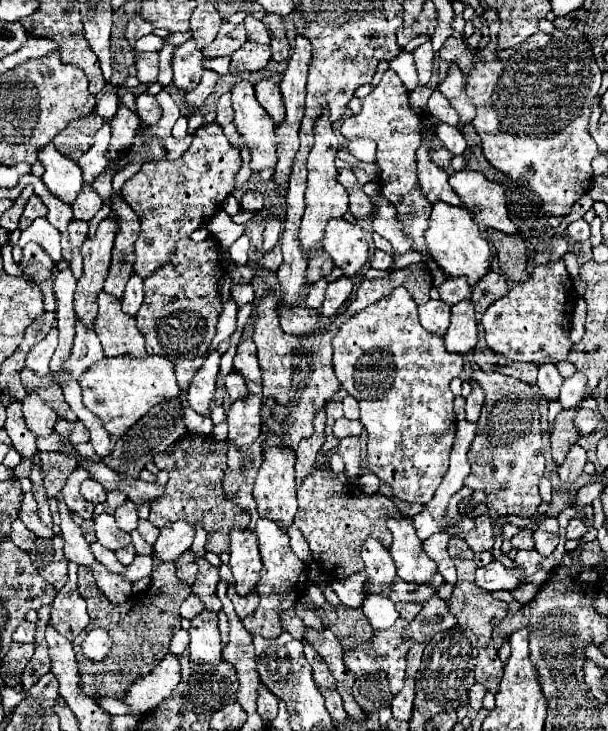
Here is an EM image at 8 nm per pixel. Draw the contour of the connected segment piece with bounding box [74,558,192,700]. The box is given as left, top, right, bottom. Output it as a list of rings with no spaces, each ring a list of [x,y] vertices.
[[[154,558],[152,582],[150,582],[148,590],[142,594],[130,596],[128,602],[124,602],[124,604],[108,602],[108,598],[100,594],[100,590],[96,588],[96,584],[92,580],[92,574],[84,566],[80,566],[80,570],[78,570],[78,590],[88,604],[90,624],[86,630],[104,628],[110,634],[110,638],[114,640],[112,654],[102,662],[84,660],[84,654],[80,650],[82,636],[78,636],[74,640],[74,652],[76,652],[80,678],[82,678],[82,692],[88,692],[88,696],[92,696],[94,700],[100,700],[102,696],[120,698],[124,692],[124,686],[132,684],[132,680],[136,680],[138,676],[148,672],[148,668],[152,668],[152,664],[158,664],[162,660],[162,656],[168,654],[170,638],[174,636],[174,632],[180,630],[182,618],[178,614],[178,608],[180,608],[182,600],[188,598],[192,588],[176,578],[176,568],[172,562]]]

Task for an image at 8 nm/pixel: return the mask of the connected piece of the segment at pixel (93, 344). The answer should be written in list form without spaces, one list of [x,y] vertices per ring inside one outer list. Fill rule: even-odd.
[[[76,318],[76,338],[74,338],[74,348],[72,348],[72,356],[66,362],[66,368],[70,372],[70,376],[80,378],[84,374],[84,370],[88,370],[92,364],[104,360],[104,352],[100,346],[100,340],[94,332],[92,326],[82,324]]]

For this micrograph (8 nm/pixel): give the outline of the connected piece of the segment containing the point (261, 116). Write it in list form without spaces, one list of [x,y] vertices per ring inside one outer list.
[[[240,80],[232,88],[232,104],[236,112],[236,128],[244,136],[250,150],[250,168],[274,168],[276,166],[276,144],[274,144],[274,122],[268,112],[258,104],[254,86]]]

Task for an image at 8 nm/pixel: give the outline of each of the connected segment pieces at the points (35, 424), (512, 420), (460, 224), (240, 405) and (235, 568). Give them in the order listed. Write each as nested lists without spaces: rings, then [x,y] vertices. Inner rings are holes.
[[[30,392],[24,398],[22,406],[24,406],[24,418],[28,422],[28,428],[36,436],[48,436],[54,432],[54,424],[58,420],[58,414],[36,392]]]
[[[474,370],[470,380],[480,384],[484,390],[482,414],[476,424],[476,438],[468,450],[470,474],[464,480],[464,486],[470,490],[484,490],[486,494],[486,512],[476,516],[473,533],[456,533],[465,540],[472,552],[492,552],[494,530],[492,523],[500,516],[518,514],[518,516],[534,516],[538,504],[542,502],[538,494],[538,482],[544,474],[544,452],[542,452],[542,434],[540,434],[540,412],[538,398],[534,390],[512,378],[498,372],[480,372]]]
[[[434,204],[428,220],[426,244],[434,262],[446,272],[448,278],[466,276],[468,284],[476,286],[478,280],[490,272],[490,264],[492,264],[490,246],[480,236],[480,230],[472,220],[472,212],[468,212],[466,208],[456,208],[450,204]]]
[[[248,394],[244,400],[236,400],[228,408],[228,440],[238,448],[252,444],[260,436],[260,408],[262,398],[256,394]]]
[[[230,530],[230,568],[234,572],[234,586],[240,596],[256,588],[262,560],[254,530]]]

